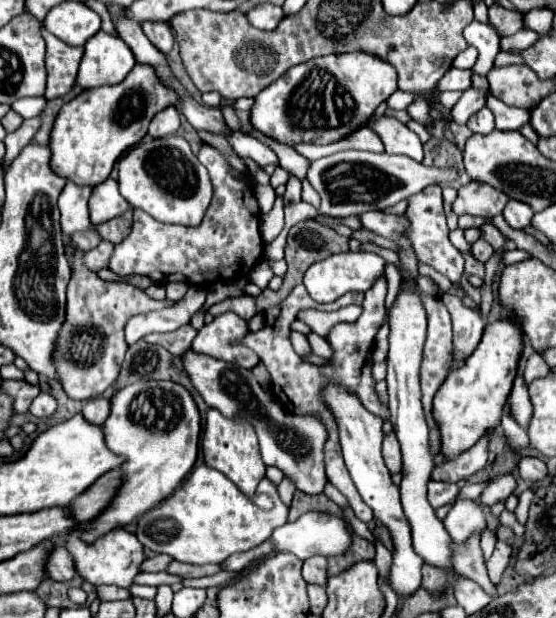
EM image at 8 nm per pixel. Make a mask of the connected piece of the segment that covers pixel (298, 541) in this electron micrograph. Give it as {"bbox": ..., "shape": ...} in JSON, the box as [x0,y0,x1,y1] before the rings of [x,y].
{"bbox":[221,511,351,571],"shape":[[[309,511],[305,515],[301,515],[297,521],[293,523],[285,523],[281,527],[277,527],[277,531],[273,531],[273,535],[261,545],[261,547],[255,547],[253,551],[247,551],[247,553],[237,553],[237,555],[231,555],[229,559],[225,559],[221,563],[223,571],[241,571],[245,567],[251,567],[253,561],[261,561],[263,557],[271,555],[271,553],[295,553],[299,559],[309,559],[313,555],[323,555],[323,557],[329,557],[329,555],[337,555],[337,553],[345,553],[345,549],[349,549],[351,545],[351,533],[345,525],[343,519],[339,517],[333,517],[329,513],[317,513],[317,511]]]}

